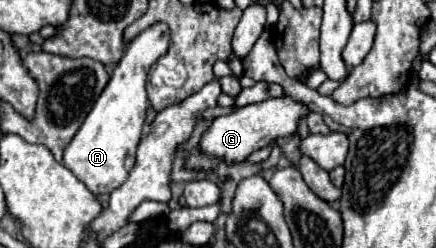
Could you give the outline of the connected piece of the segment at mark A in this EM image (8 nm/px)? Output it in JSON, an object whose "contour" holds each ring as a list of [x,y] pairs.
{"contour":[[[161,22],[149,26],[133,42],[129,42],[103,94],[97,98],[85,122],[65,148],[63,164],[87,186],[91,194],[95,196],[111,194],[127,180],[135,164],[135,152],[141,140],[141,126],[145,122],[145,112],[149,106],[145,92],[147,74],[149,68],[155,64],[155,60],[167,52],[167,48],[169,48],[169,30]]]}

